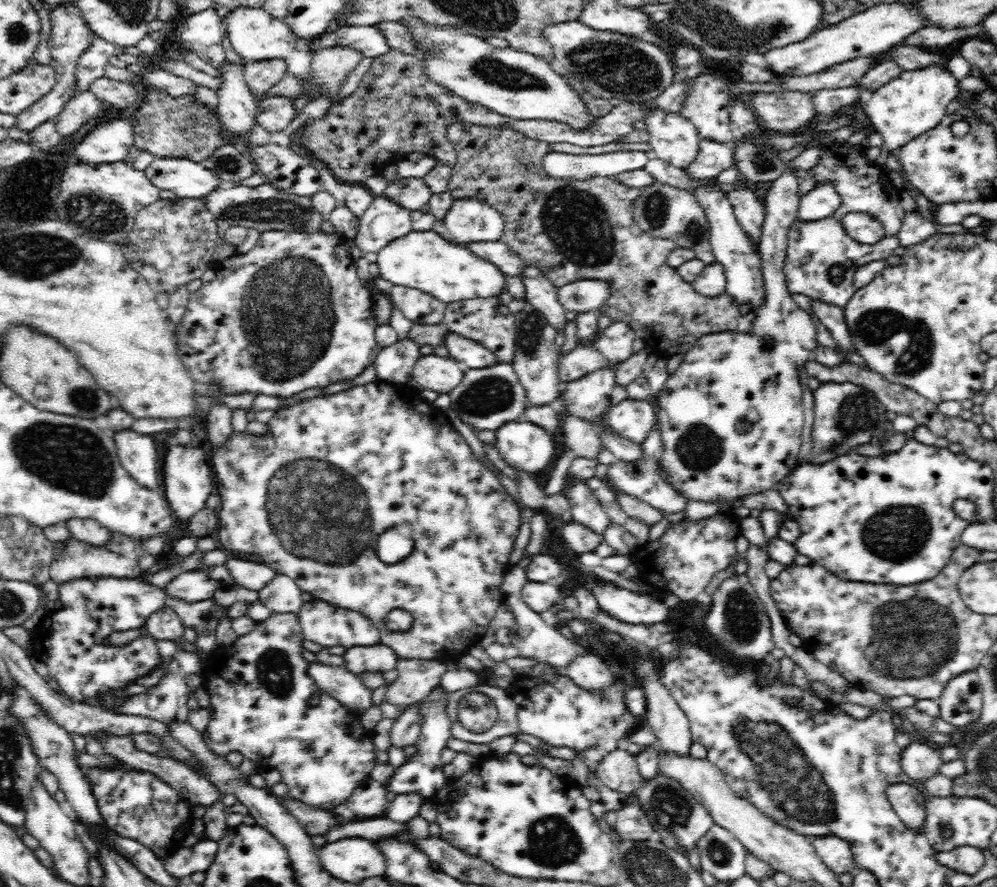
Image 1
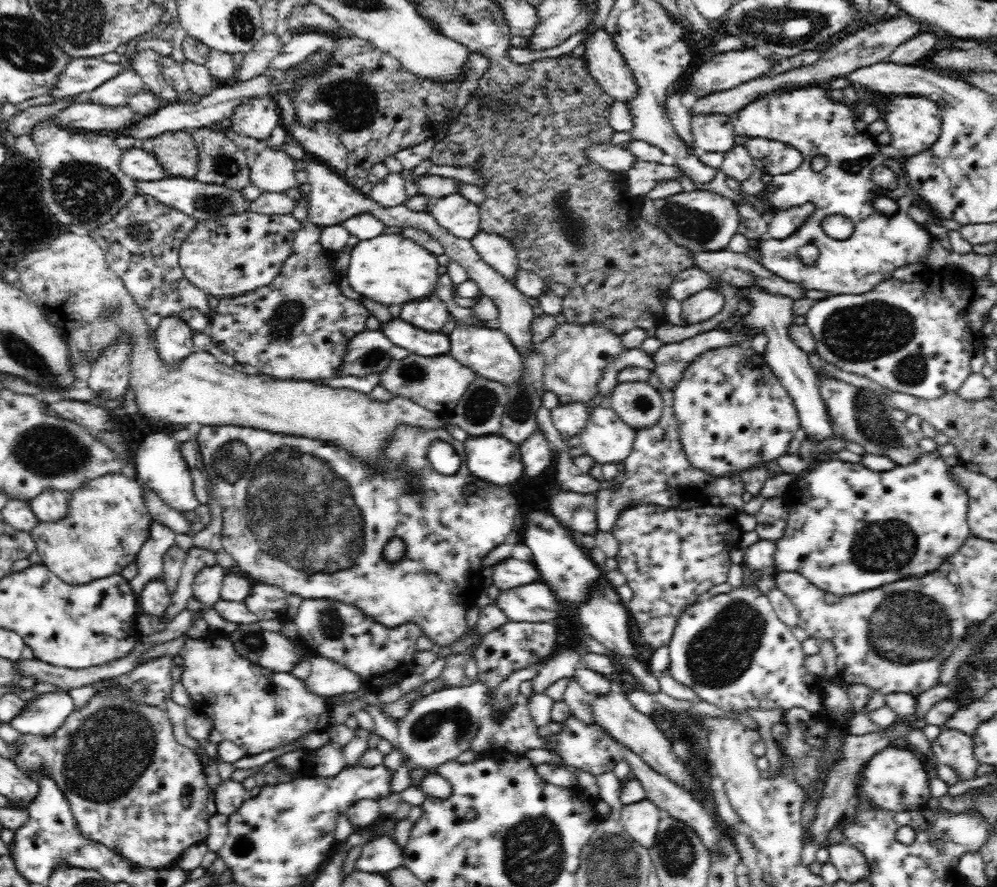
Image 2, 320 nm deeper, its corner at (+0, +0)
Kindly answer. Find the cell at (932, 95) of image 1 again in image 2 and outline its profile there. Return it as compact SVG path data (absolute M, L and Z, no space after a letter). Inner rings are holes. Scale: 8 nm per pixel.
M901 95L886 106L882 117L887 121L892 140L891 144L898 150L900 158L908 158L927 151L941 133L941 108L935 97L923 95Z

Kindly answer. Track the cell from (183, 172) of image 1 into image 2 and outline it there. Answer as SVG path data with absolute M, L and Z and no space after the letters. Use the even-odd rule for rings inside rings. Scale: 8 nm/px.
M140 145L132 146L128 150L122 149L118 164L122 172L134 180L160 180L169 177L164 168L160 167L156 157L146 152Z

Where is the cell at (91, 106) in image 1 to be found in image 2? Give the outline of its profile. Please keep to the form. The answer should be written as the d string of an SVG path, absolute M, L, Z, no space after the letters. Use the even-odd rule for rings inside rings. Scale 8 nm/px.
M133 70L122 71L88 94L90 102L104 106L124 106L135 94L144 92L144 81Z

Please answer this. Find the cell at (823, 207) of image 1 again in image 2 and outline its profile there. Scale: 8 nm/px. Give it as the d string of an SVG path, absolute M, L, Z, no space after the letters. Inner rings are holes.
M811 203L788 208L788 210L775 210L768 219L767 238L786 240L788 236L795 234L814 212L815 207Z

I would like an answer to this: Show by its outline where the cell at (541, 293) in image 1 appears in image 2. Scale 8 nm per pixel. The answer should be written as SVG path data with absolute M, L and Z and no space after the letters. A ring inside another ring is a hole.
M479 231L477 236L470 240L471 246L478 252L479 258L484 260L506 279L514 279L520 266L518 252L509 239L496 233Z

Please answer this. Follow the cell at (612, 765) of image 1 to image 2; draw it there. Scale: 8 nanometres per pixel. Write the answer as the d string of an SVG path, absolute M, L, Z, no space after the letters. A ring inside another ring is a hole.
M570 715L566 720L560 723L563 730L548 737L541 737L545 742L545 750L562 759L564 766L570 769L580 769L584 772L590 772L594 776L610 772L616 764L623 758L624 747L610 735L606 734L600 727L594 724L585 724L578 720L574 715Z

